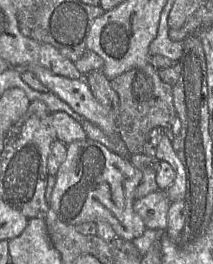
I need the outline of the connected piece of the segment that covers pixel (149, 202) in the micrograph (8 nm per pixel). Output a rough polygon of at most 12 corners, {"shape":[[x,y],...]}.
{"shape":[[157,190],[133,203],[146,229],[165,231],[171,201]]}

